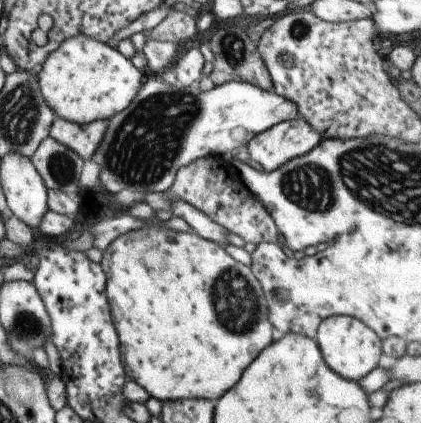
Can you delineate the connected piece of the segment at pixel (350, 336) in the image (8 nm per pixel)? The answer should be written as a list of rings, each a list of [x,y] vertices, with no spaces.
[[[343,314],[326,317],[319,324],[315,340],[329,369],[338,373],[343,379],[357,382],[379,365],[382,339],[356,317]]]

